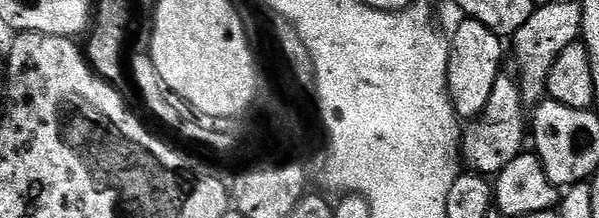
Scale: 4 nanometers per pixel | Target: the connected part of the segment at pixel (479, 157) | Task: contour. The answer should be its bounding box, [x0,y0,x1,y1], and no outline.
[460,74,528,178]

